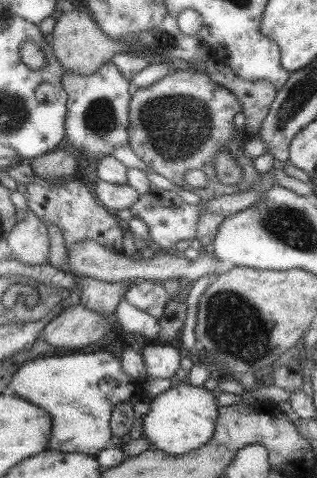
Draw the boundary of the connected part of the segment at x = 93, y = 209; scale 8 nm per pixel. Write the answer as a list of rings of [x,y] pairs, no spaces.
[[[34,176],[33,181],[25,185],[24,194],[27,207],[44,223],[52,223],[62,231],[65,249],[84,239],[95,240],[111,251],[122,253],[121,239],[123,231],[119,228],[118,218],[107,211],[95,199],[95,195],[79,181],[72,177],[61,181],[47,181]]]

